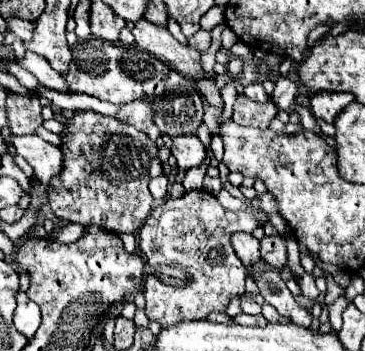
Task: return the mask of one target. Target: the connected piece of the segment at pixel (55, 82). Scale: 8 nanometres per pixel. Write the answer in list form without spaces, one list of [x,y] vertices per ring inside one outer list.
[[[27,52],[25,58],[19,62],[19,66],[25,66],[43,86],[53,88],[57,92],[69,92],[67,80],[59,72],[55,72],[43,56],[37,56],[33,52]]]

